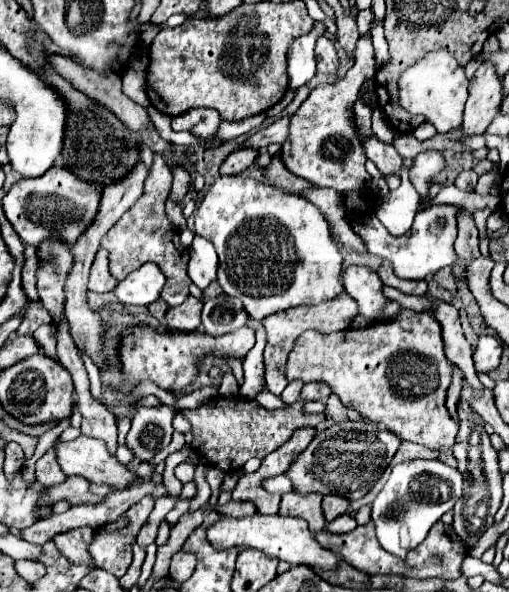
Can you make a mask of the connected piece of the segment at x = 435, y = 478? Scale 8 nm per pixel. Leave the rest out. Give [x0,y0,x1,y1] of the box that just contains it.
[371,458,465,558]

